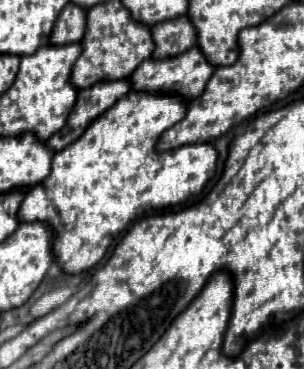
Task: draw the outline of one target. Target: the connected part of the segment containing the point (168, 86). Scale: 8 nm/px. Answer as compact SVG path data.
M194 46L188 52L174 56L174 58L166 58L166 60L144 60L132 74L130 74L130 88L136 92L178 92L178 96L182 96L186 102L198 98L204 88L208 78L212 76L214 68L208 64L208 60L204 58L204 54Z

